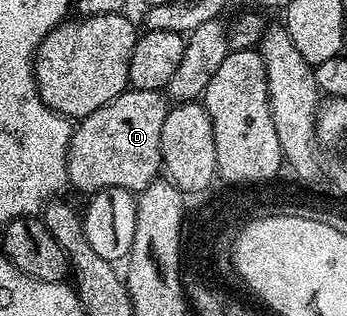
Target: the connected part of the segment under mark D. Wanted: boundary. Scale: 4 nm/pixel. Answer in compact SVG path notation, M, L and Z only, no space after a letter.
M130 87L104 107L92 111L92 115L81 118L71 132L70 147L66 150L69 184L83 189L86 195L108 187L131 191L148 188L163 168L160 133L167 110L167 98L159 90Z

